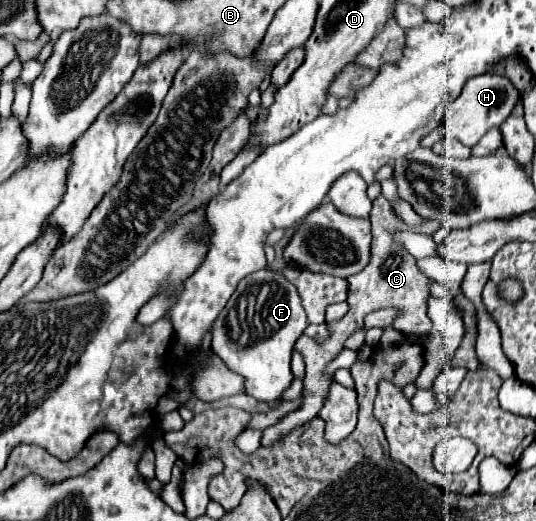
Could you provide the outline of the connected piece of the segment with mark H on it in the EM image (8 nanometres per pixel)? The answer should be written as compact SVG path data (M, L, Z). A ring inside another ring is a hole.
M480 74L476 78L470 78L462 94L448 104L446 114L444 114L444 124L446 124L446 136L458 138L464 146L474 146L490 128L500 128L500 124L510 116L514 110L516 102L520 100L520 92L514 88L514 84L500 74Z

